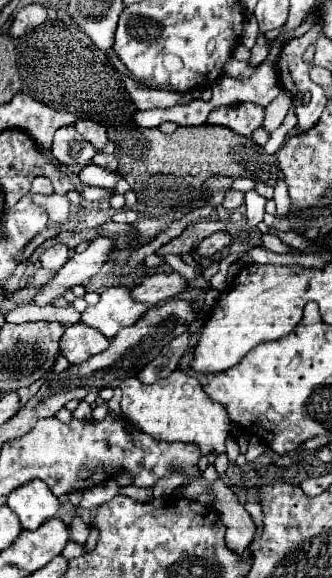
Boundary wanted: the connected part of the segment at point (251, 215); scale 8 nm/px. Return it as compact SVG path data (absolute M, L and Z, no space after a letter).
M255 190L246 192L246 223L248 223L248 231L250 233L256 231L258 223L262 221L267 201L267 199L262 199Z

